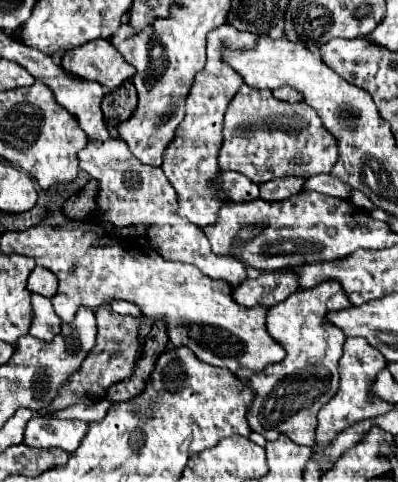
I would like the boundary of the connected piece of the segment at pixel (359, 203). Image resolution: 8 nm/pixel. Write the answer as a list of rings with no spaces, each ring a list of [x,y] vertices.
[[[352,190],[352,196],[351,201],[353,201],[353,205],[357,206],[358,208],[367,209],[369,212],[373,212],[375,210],[375,206],[373,206],[373,203],[363,194],[362,192],[359,192],[359,190]]]

